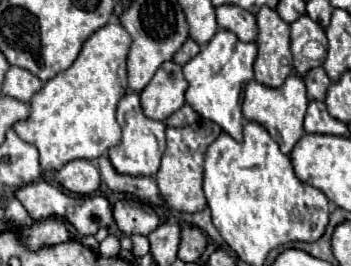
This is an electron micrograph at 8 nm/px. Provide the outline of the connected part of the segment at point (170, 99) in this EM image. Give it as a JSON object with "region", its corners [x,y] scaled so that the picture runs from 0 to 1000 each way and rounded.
{"region":[[[467,233],[439,293],[422,308],[416,338],[405,338],[399,398],[405,421],[433,444],[467,459],[490,421],[501,421],[524,391],[524,346],[536,331],[536,308],[519,278],[519,248],[501,233]]]}

